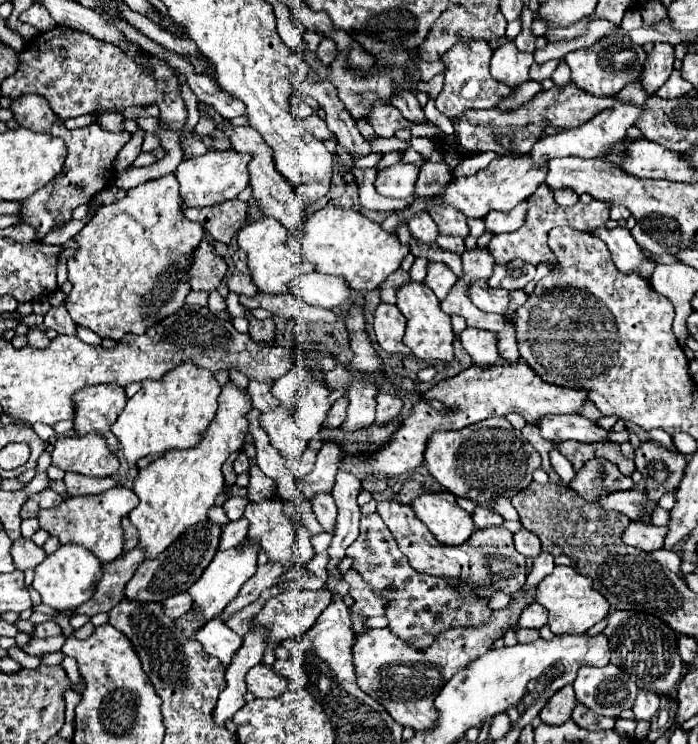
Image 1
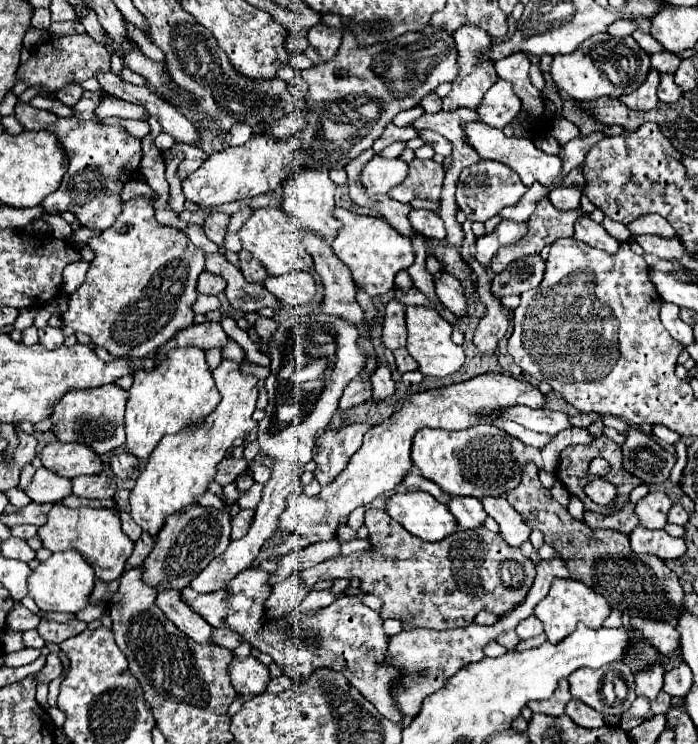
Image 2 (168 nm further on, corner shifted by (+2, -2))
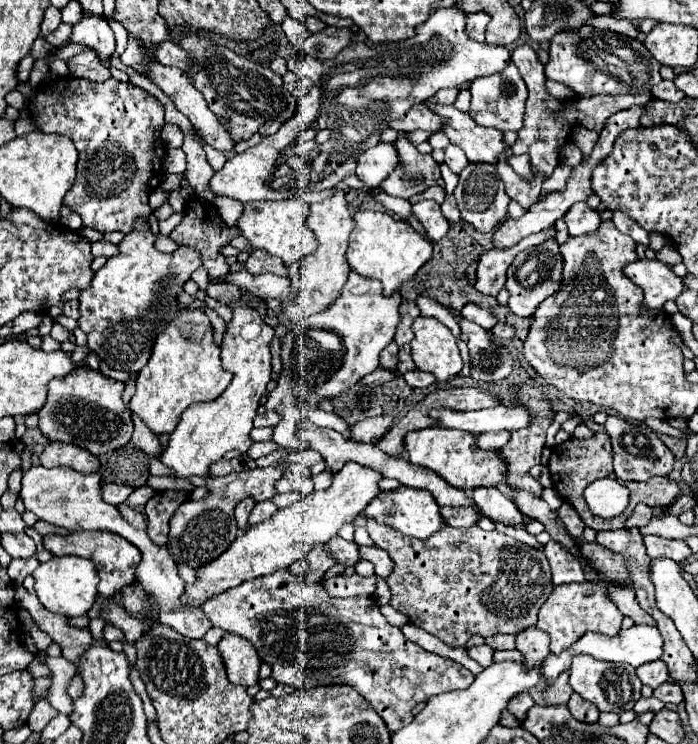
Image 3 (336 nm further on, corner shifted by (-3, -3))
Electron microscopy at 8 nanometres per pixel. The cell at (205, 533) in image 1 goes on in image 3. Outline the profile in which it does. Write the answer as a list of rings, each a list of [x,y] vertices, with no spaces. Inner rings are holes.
[[[290,453],[278,463],[272,463],[264,469],[250,469],[242,473],[228,473],[224,477],[210,477],[206,475],[206,489],[210,491],[200,501],[184,501],[174,517],[170,519],[170,535],[168,535],[168,547],[174,557],[174,561],[186,561],[192,569],[202,567],[208,561],[214,561],[220,553],[224,553],[230,543],[236,539],[236,521],[234,521],[234,507],[246,499],[252,497],[254,501],[266,501],[276,495],[274,483],[284,475],[284,469],[288,463],[298,463],[302,459],[302,453]]]

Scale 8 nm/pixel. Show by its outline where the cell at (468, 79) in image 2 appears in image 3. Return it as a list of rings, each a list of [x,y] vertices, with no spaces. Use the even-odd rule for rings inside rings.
[[[484,11],[470,13],[468,15],[468,25],[466,25],[468,37],[474,39],[474,41],[484,41],[484,31],[486,31],[488,21],[490,21],[490,15],[486,15]]]

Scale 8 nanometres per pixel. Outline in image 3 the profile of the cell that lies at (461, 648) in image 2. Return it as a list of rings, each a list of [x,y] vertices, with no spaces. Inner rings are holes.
[[[548,541],[544,545],[544,553],[550,561],[552,567],[552,581],[554,585],[562,585],[562,583],[582,583],[584,581],[584,569],[582,563],[560,543],[556,541]]]

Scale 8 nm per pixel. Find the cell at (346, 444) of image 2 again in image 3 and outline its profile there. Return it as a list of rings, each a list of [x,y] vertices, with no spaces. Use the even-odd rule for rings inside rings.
[[[378,415],[378,417],[364,419],[352,425],[352,439],[362,443],[372,443],[374,439],[380,439],[392,425],[394,425],[392,415]]]

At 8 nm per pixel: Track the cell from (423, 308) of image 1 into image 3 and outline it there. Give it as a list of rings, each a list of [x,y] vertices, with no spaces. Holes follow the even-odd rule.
[[[418,317],[412,325],[414,339],[410,357],[418,369],[430,371],[438,381],[456,377],[462,369],[462,357],[452,331],[434,317]]]

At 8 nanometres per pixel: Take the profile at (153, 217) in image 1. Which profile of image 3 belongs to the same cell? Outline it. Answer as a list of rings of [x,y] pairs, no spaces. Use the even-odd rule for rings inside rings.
[[[138,221],[138,227],[134,227],[134,231],[128,233],[118,247],[120,247],[120,255],[110,257],[106,265],[100,271],[96,271],[92,285],[80,293],[78,301],[80,301],[82,317],[78,319],[78,327],[88,335],[90,351],[94,351],[100,357],[100,361],[104,361],[110,369],[138,373],[150,357],[156,335],[170,323],[170,319],[178,315],[176,295],[182,291],[182,285],[190,279],[190,275],[202,265],[202,259],[198,251],[184,245],[180,245],[180,249],[174,253],[156,251],[154,235],[148,223],[142,221]]]

